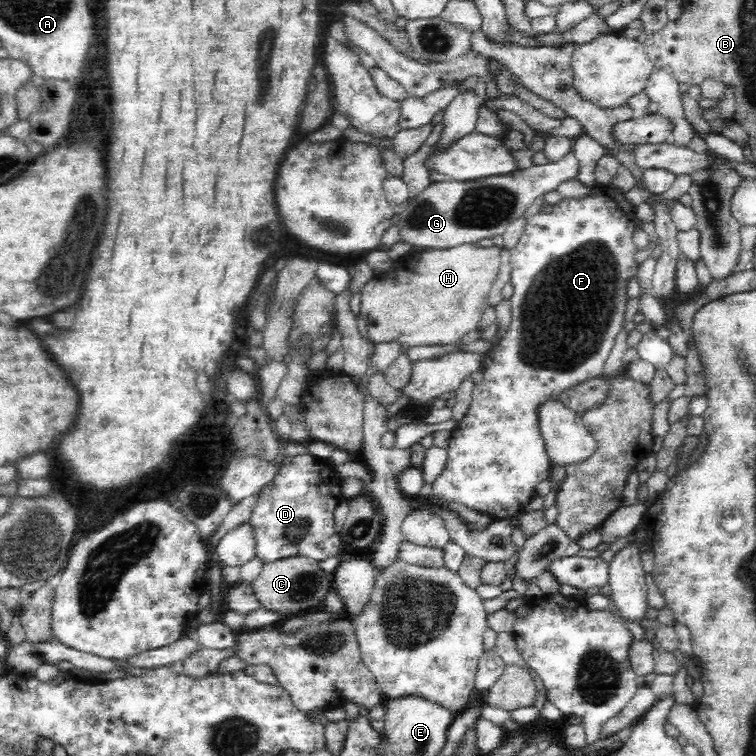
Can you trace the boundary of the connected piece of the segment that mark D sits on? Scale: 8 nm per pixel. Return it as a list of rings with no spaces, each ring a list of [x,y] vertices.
[[[310,452],[284,458],[274,480],[258,493],[256,504],[248,520],[254,530],[255,552],[258,560],[267,566],[291,557],[307,557],[318,563],[328,558],[338,557],[342,552],[341,537],[334,528],[334,510],[342,499],[341,488],[342,480],[336,470],[326,466],[323,460],[314,457]]]

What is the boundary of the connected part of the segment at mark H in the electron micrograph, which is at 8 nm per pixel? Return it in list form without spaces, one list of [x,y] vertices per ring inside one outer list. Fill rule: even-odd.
[[[472,243],[448,249],[412,252],[397,260],[394,270],[374,274],[360,294],[361,314],[366,320],[370,343],[396,340],[409,347],[456,344],[480,324],[482,314],[490,306],[488,295],[500,270],[500,250],[496,245],[483,247]]]

